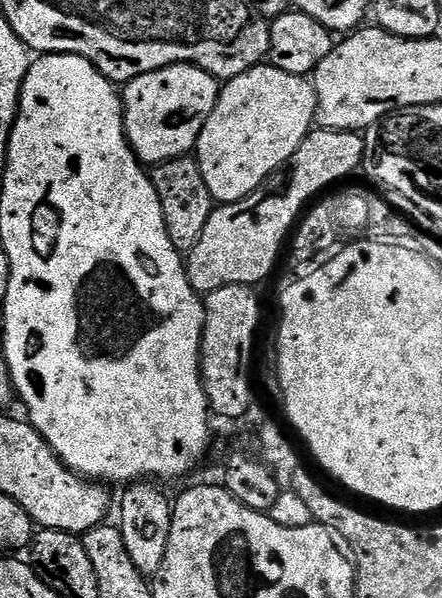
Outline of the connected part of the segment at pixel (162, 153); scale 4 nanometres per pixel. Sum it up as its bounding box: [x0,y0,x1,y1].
[123,63,220,166]

